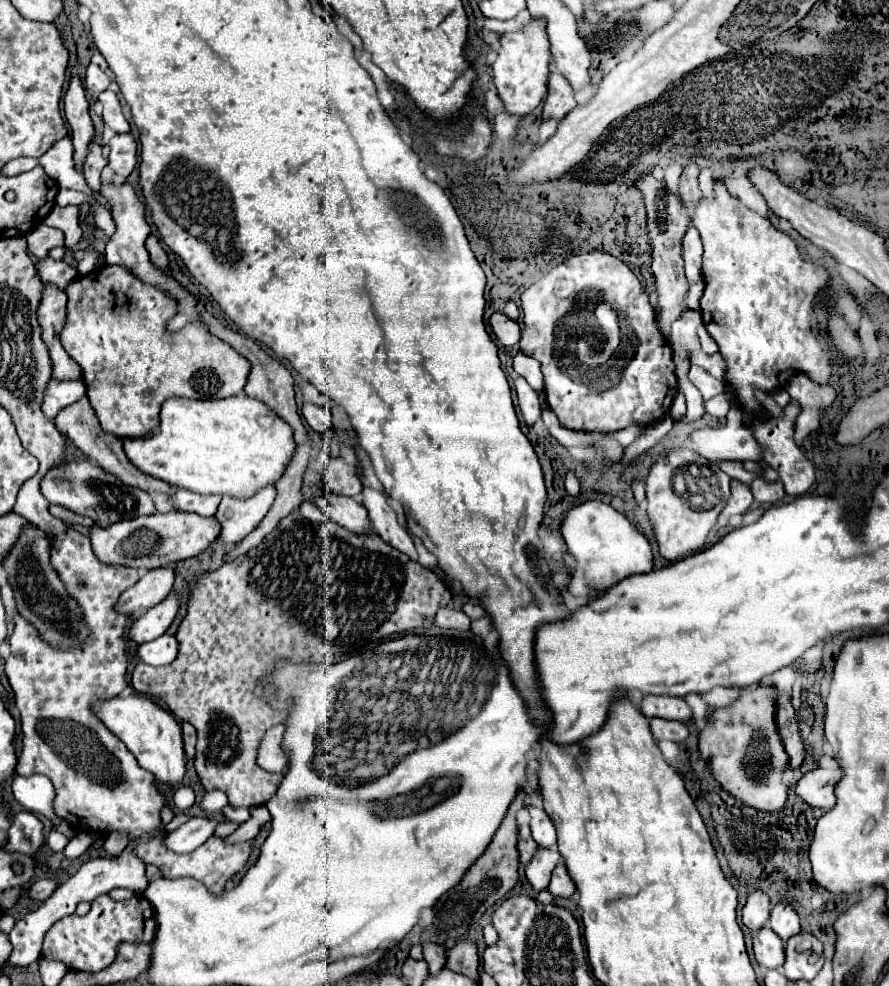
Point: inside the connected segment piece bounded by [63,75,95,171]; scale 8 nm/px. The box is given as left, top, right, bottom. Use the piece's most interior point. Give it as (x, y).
(76, 111)

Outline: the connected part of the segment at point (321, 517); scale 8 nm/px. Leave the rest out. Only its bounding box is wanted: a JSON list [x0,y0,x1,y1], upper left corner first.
[300,501,329,523]

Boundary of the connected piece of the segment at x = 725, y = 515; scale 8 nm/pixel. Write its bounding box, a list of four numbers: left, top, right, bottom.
[715,481,753,529]

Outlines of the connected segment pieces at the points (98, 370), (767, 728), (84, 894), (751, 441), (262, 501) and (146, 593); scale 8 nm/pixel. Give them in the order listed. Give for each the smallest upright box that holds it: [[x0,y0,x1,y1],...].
[[61,265,251,439],[699,685,787,811],[6,812,191,967],[689,407,761,465],[215,485,275,545],[117,565,175,617]]

